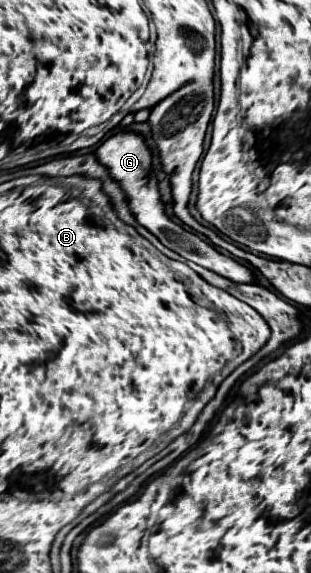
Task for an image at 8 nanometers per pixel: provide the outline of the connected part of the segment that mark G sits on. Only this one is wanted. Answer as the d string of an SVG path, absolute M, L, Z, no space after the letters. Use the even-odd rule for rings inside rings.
M116 133L112 137L108 137L96 151L96 157L100 161L100 165L104 165L110 173L112 179L116 179L116 183L120 183L120 189L124 191L124 195L128 195L128 205L132 215L136 217L136 221L146 227L152 235L158 237L158 241L162 245L166 245L168 249L176 251L178 255L182 255L188 261L194 261L214 273L220 273L236 283L254 283L252 273L240 265L238 261L234 261L228 255L222 255L220 251L216 251L210 243L202 241L196 233L180 227L178 223L170 221L164 213L164 205L160 201L160 193L158 193L158 181L152 173L152 155L144 143L144 139L136 133Z

